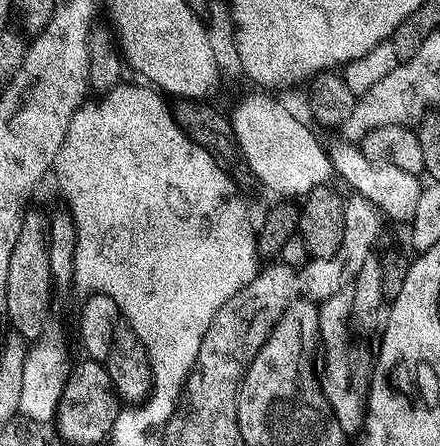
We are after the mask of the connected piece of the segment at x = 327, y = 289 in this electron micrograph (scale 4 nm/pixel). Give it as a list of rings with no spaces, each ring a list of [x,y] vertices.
[[[351,193],[349,197],[344,201],[344,240],[340,240],[340,248],[336,248],[336,252],[330,258],[311,258],[297,271],[303,295],[315,296],[314,294],[318,294],[319,299],[324,299],[347,289],[360,272],[364,260],[368,260],[375,253],[374,245],[377,244],[378,237],[382,234],[384,215],[359,194]]]

